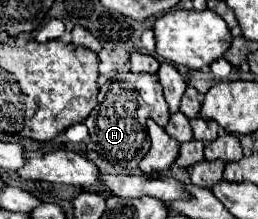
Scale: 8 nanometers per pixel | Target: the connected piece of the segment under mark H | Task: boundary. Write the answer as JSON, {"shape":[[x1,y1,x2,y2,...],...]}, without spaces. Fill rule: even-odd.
{"shape":[[163,63,157,75,121,73,119,79,113,79,101,85,97,95,97,107,93,109,91,117,85,121,89,129,91,149,95,153,91,161,97,165,97,169,101,173,127,173,127,175,139,173,139,161,149,151,147,119,153,119,159,127,165,127,169,121,169,115,179,111,179,103,185,89,187,89,187,83,179,75,179,71,169,63],[165,101,169,103,169,109]]}

